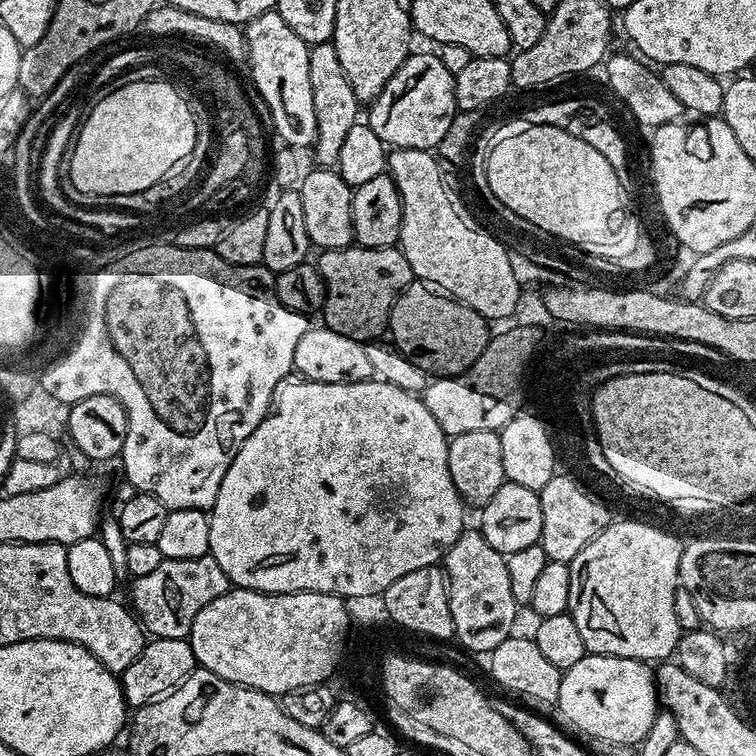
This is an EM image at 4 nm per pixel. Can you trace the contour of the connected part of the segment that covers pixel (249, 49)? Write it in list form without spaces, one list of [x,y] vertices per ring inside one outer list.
[[[263,12],[258,18],[248,21],[246,25],[246,56],[252,59],[252,80],[256,83],[256,92],[264,99],[268,112],[272,115],[272,124],[276,132],[288,144],[296,148],[311,149],[316,143],[316,119],[314,118],[314,94],[310,94],[309,45],[304,43],[286,22],[275,12]]]

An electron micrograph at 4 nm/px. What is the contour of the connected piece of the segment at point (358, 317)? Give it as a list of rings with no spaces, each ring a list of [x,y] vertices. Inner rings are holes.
[[[399,247],[391,248],[339,248],[319,253],[318,267],[324,280],[323,323],[346,338],[372,342],[385,335],[388,315],[401,292],[413,283],[410,262],[406,262]]]

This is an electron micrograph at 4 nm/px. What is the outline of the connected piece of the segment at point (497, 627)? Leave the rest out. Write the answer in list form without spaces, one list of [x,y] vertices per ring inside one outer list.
[[[465,530],[444,553],[442,567],[448,578],[450,618],[454,622],[454,636],[464,648],[487,654],[494,646],[502,646],[513,631],[518,605],[514,590],[510,590],[510,574],[504,556],[478,530]]]

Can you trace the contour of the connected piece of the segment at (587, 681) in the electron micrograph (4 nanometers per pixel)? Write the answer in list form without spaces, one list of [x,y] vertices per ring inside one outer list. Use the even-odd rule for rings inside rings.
[[[586,654],[574,662],[574,666],[563,669],[556,704],[580,734],[609,742],[639,745],[654,725],[658,713],[653,669],[643,660]]]

